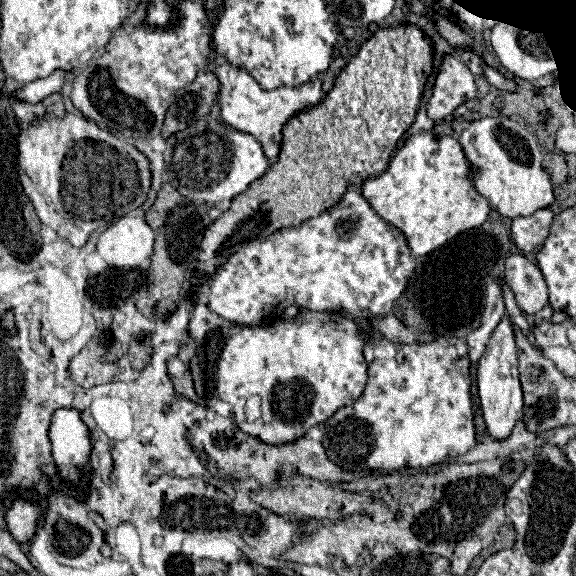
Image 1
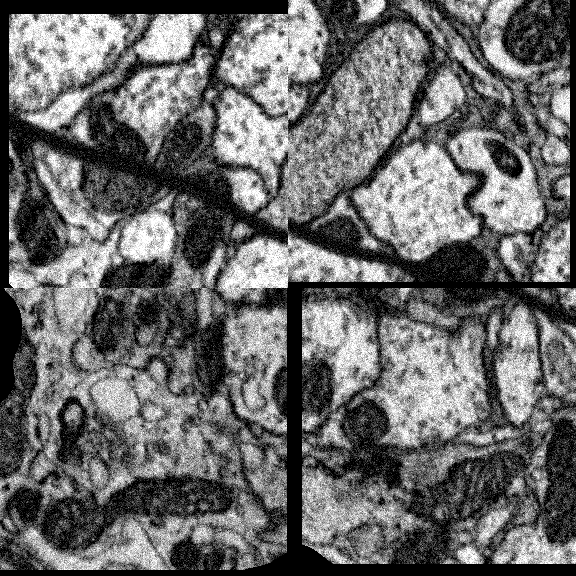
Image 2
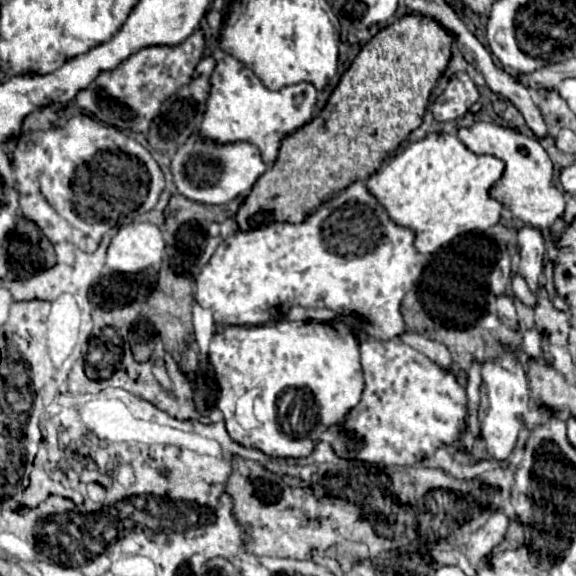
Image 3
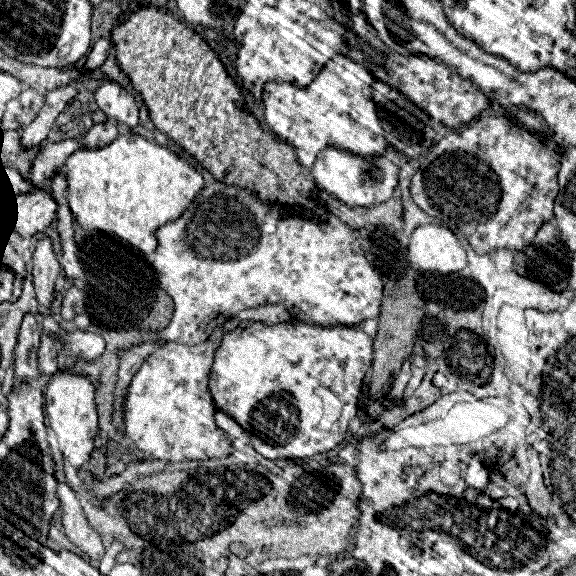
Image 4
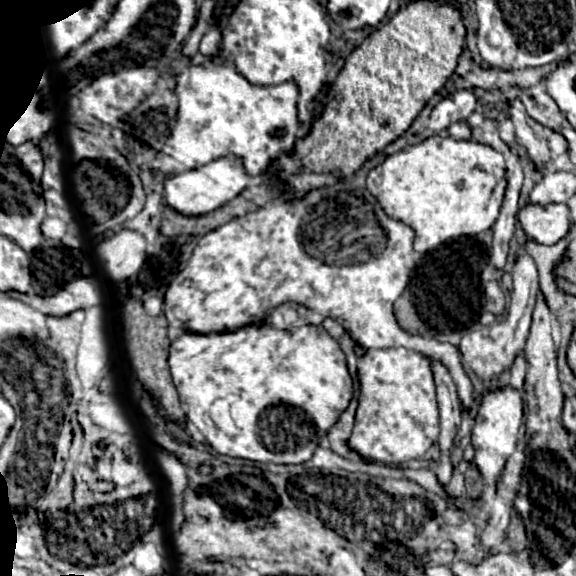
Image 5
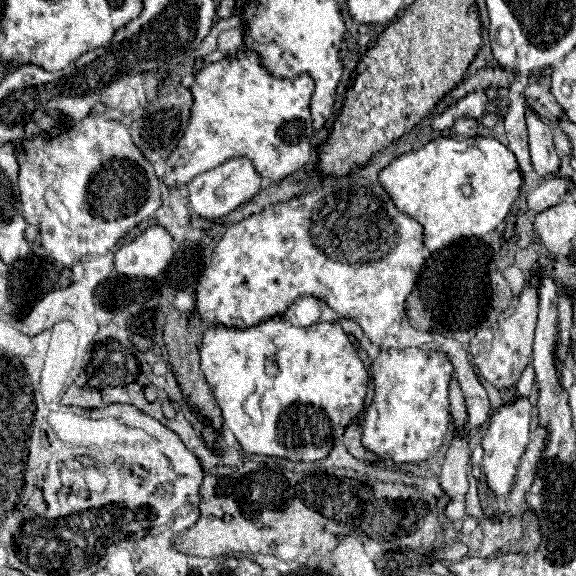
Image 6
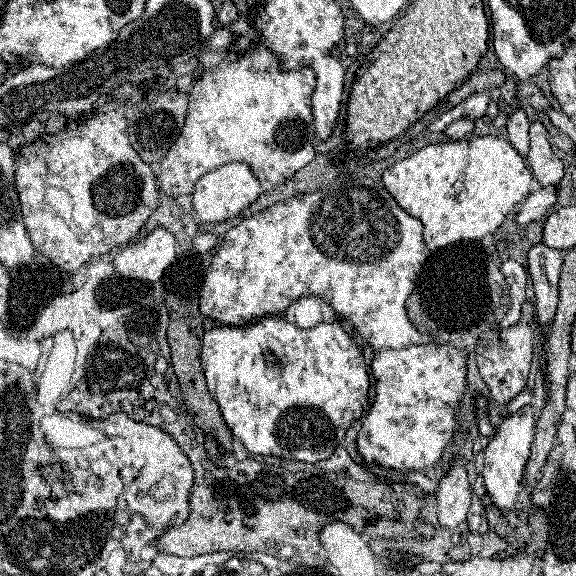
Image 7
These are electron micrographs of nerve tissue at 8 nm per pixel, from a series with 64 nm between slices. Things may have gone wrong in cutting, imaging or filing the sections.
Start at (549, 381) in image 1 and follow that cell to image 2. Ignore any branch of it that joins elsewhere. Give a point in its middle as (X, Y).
(566, 367)

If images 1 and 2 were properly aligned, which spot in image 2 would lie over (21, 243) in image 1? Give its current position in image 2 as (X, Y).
(39, 233)

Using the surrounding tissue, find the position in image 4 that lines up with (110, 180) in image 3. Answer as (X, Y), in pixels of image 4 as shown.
(465, 180)

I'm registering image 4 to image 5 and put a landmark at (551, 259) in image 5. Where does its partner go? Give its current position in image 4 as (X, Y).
(18, 258)

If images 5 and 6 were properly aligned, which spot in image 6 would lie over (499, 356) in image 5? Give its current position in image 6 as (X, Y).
(507, 354)

